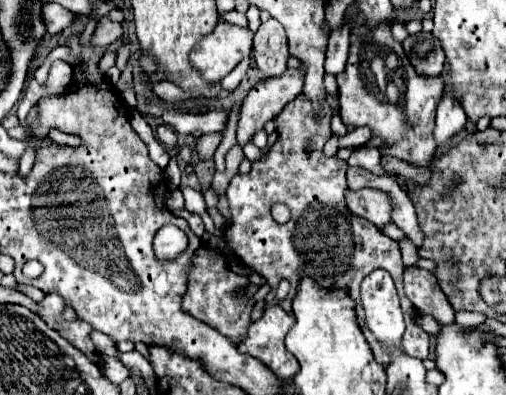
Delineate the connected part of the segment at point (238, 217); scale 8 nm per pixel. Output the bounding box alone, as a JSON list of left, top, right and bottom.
[224,94,430,364]

